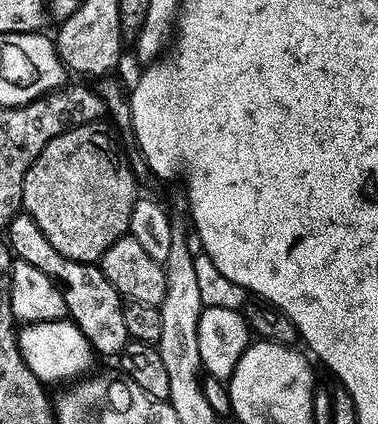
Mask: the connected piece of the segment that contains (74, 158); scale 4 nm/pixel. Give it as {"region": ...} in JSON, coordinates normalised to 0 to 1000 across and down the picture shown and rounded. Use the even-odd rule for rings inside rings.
{"region":[[[222,290],[140,328],[130,347],[103,361],[98,384],[87,384],[61,434],[69,509],[85,512],[98,535],[119,545],[119,564],[130,564],[130,573],[140,573],[140,583],[151,583],[172,611],[228,625],[270,618],[278,592],[344,552],[352,488],[373,465],[357,408],[323,347],[262,300],[251,290]]]}

